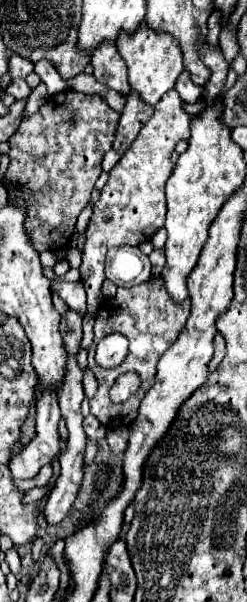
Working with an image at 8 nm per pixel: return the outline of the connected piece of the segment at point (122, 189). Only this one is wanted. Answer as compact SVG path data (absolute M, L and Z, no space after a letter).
M176 90L164 94L164 98L156 104L154 116L144 124L134 144L120 158L120 162L110 170L110 180L100 192L100 200L94 204L94 216L86 228L86 244L82 250L82 284L88 292L88 312L96 314L100 302L104 300L100 294L100 286L104 282L104 256L112 246L138 246L148 242L164 224L166 214L166 198L164 184L172 174L170 156L180 140L188 140L190 124L194 116L184 112L182 100Z

